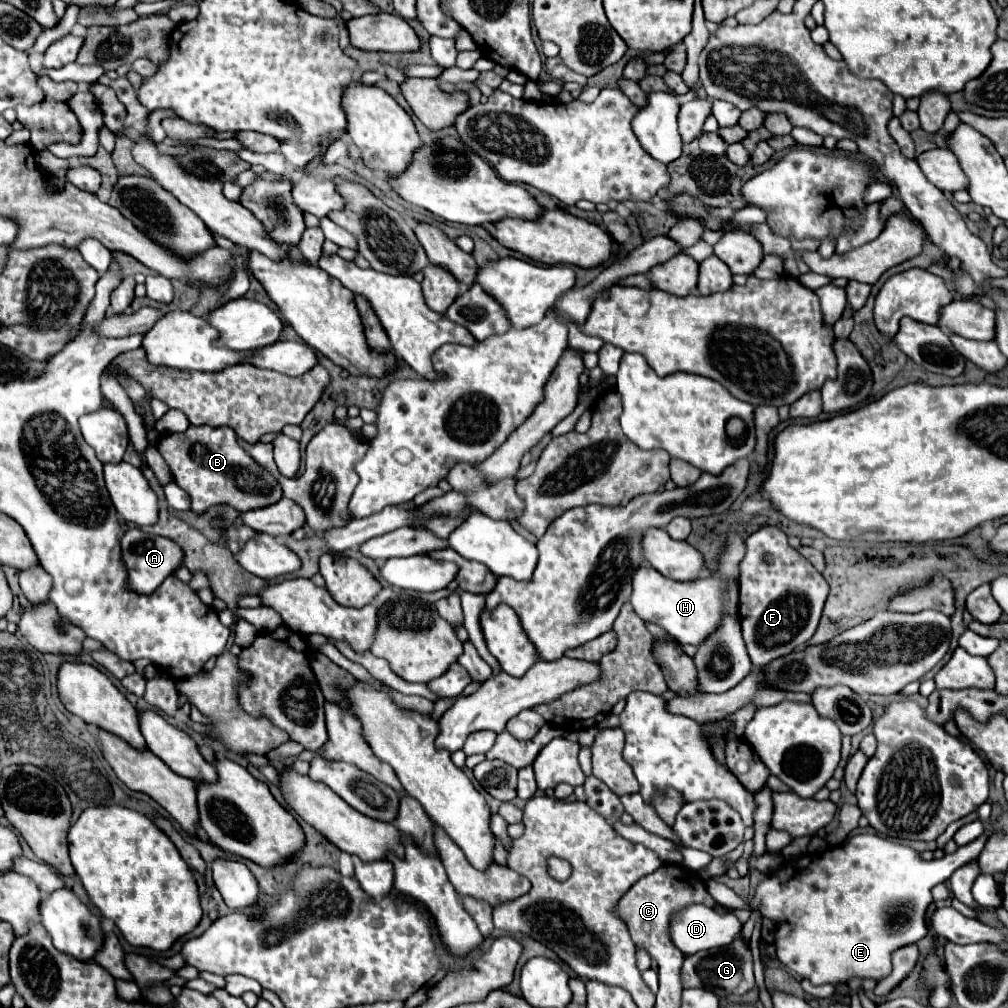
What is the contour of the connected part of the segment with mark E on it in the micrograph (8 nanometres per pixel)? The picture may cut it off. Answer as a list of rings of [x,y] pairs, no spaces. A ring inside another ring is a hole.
[[[858,834],[848,838],[842,846],[788,860],[782,870],[758,884],[750,906],[760,908],[762,916],[768,916],[774,922],[776,956],[798,976],[808,978],[812,984],[848,982],[850,976],[878,980],[890,972],[890,954],[898,946],[914,944],[926,936],[928,928],[924,914],[932,902],[932,886],[946,882],[956,868],[968,864],[972,858],[978,858],[986,840],[986,834],[982,834],[970,844],[958,848],[954,854],[944,854],[940,860],[922,860],[906,840]]]

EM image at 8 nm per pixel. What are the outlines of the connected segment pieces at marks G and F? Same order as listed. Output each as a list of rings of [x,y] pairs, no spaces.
[[[738,934],[728,946],[710,948],[686,956],[682,964],[682,984],[684,988],[706,988],[718,998],[726,998],[730,994],[742,996],[750,992],[754,988],[754,960],[750,944]]]
[[[762,526],[746,538],[746,554],[740,562],[738,614],[744,642],[756,668],[790,654],[814,636],[828,590],[824,576],[788,544],[788,536],[780,528]]]

